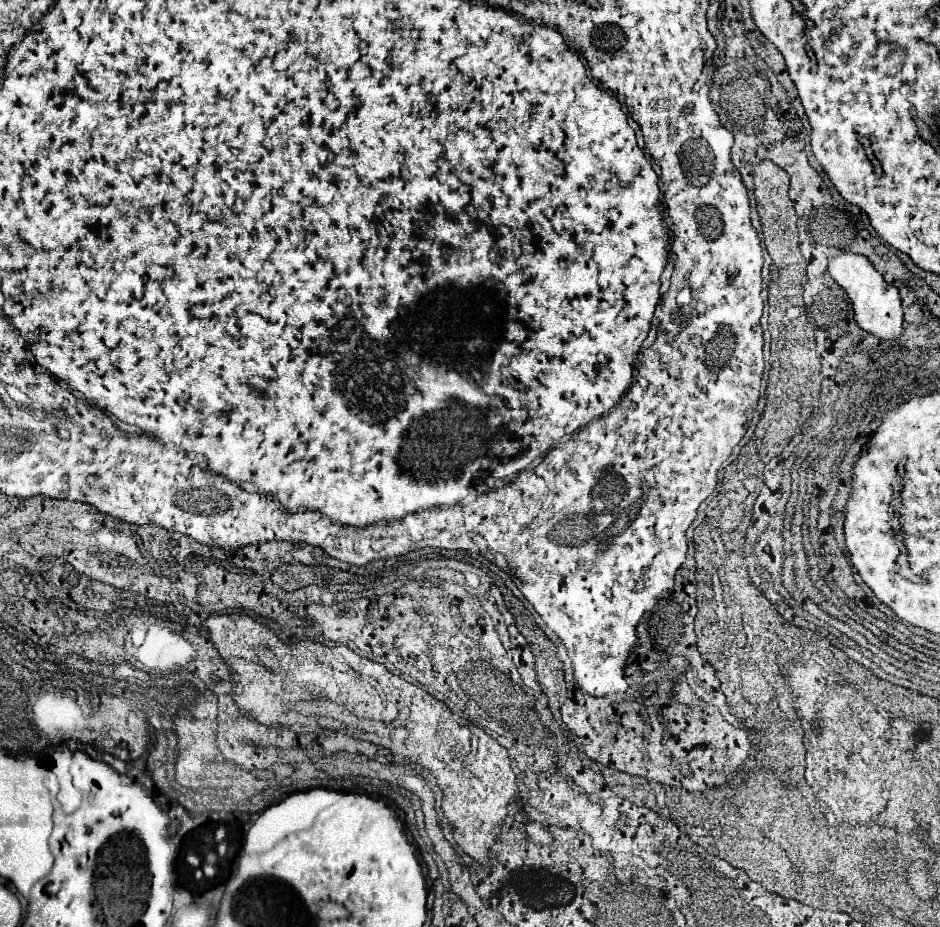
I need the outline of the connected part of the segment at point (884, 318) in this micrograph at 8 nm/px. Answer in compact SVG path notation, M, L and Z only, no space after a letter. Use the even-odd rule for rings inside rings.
M843 253L829 261L829 275L849 295L853 313L855 313L855 321L863 331L879 339L897 339L903 333L903 307L901 307L899 291L893 285L889 285L881 277L881 273L875 271L875 267L869 263L867 257L855 255L855 253Z

